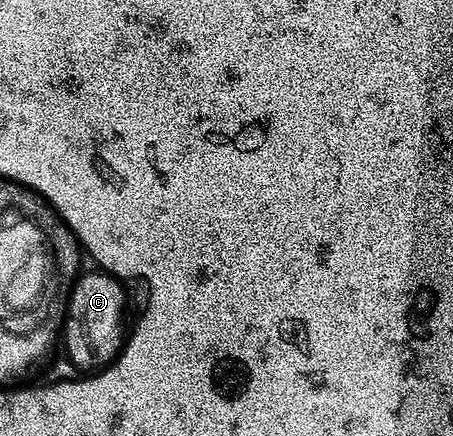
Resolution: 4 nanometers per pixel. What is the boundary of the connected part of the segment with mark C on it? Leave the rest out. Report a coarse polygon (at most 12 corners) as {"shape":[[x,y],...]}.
{"shape":[[98,269],[68,297],[68,357],[101,364],[126,340],[124,289]]}

